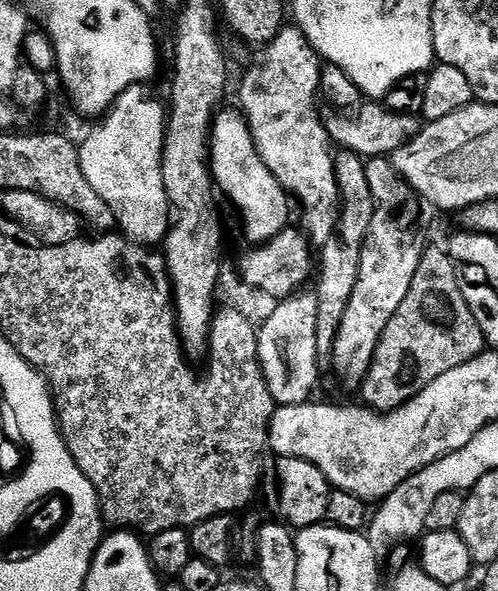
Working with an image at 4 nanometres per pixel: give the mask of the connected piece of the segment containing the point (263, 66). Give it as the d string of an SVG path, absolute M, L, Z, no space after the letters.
M294 25L284 26L275 40L266 44L262 51L263 56L244 73L243 80L239 83L238 110L251 126L251 136L259 156L278 177L281 186L286 187L294 198L296 195L305 206L319 207L321 214L334 216L341 203L335 172L336 152L333 150L327 124L321 115L319 119L318 111L319 103L321 104L319 82L324 64L319 54L309 45L303 30Z

